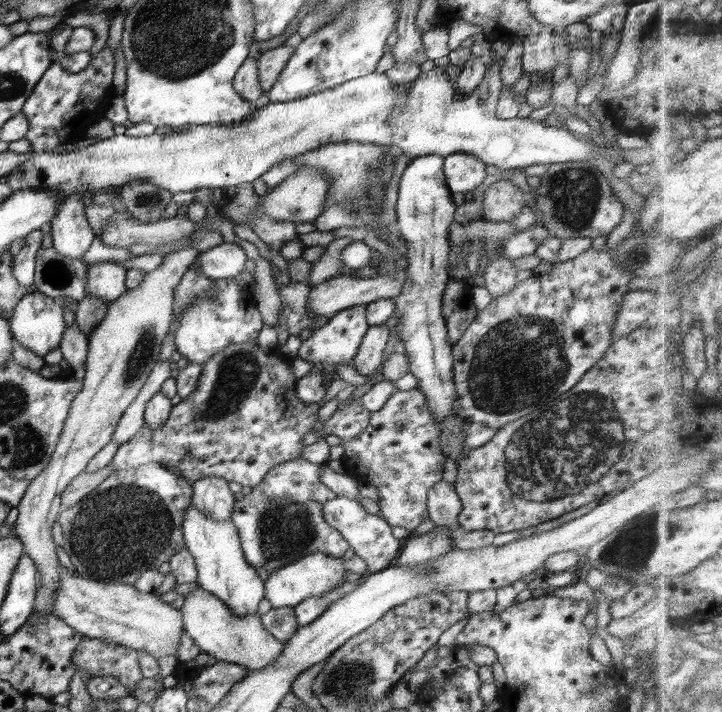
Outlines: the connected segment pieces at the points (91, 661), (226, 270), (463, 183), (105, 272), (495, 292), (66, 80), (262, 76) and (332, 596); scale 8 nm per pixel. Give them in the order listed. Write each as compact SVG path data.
M82 638L70 662L74 668L86 670L91 677L113 676L131 694L143 679L136 651L100 641L100 638Z
M223 242L199 254L196 274L204 274L212 280L238 278L247 260L247 252L236 243Z
M450 154L442 166L446 186L451 193L465 194L480 187L487 178L488 166L470 154Z
M105 261L90 264L87 268L87 295L103 298L107 304L124 296L127 269L122 263Z
M499 256L484 271L484 288L493 298L510 293L516 287L518 269L513 260Z
M106 44L82 72L66 72L59 62L53 62L52 66L48 67L21 110L29 122L25 138L30 142L32 152L54 151L58 147L78 141L86 137L88 126L106 118L105 112L110 106L110 101L116 96L112 85L114 63L112 48Z
M287 45L278 46L278 48L268 50L260 58L257 58L259 83L263 92L270 90L278 80L294 49L294 47Z
M345 581L342 586L331 590L331 592L324 596L313 596L312 598L294 606L295 618L299 627L304 627L315 622L316 619L320 618L320 615L326 613L326 610L328 610L328 607L333 602L350 594L355 588L356 582Z

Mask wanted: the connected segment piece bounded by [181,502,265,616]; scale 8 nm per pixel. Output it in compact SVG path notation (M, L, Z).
M191 502L186 507L181 527L185 548L195 558L198 586L220 598L236 616L256 614L260 600L265 598L265 582L246 562L236 525L230 519L219 521L209 517Z

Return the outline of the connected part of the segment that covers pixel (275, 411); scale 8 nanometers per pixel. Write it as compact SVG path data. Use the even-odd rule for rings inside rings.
M258 340L228 345L225 349L220 350L219 353L211 356L205 364L202 364L202 370L196 383L196 388L192 391L192 394L189 394L171 408L168 420L162 426L158 426L158 428L148 428L148 425L145 424L144 428L141 428L132 438L129 438L123 445L119 446L110 465L113 471L116 471L126 468L138 468L139 466L154 464L156 462L167 469L169 466L173 466L189 482L207 476L219 476L225 478L228 482L238 482L242 486L258 486L263 481L265 474L277 464L282 464L283 462L294 460L301 456L305 447L302 440L306 434L310 434L310 432L316 434L314 425L316 425L316 419L319 416L318 403L307 403L300 400L295 391L296 381L297 378L294 377L291 361L277 353L277 350L271 352L262 350Z

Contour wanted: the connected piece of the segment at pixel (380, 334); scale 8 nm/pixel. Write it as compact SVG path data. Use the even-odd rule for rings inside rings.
M384 325L368 327L364 338L355 352L354 366L362 376L376 372L385 359L385 346L390 334L390 328Z

